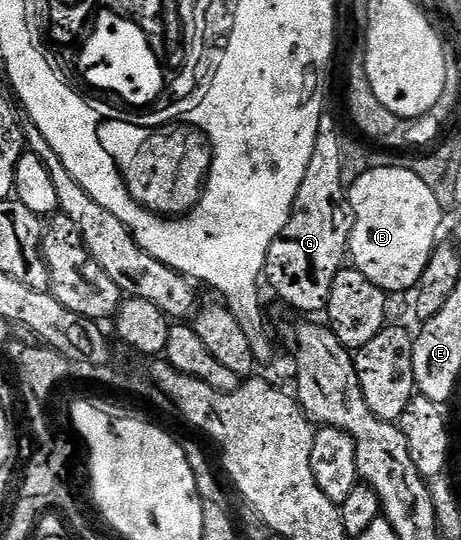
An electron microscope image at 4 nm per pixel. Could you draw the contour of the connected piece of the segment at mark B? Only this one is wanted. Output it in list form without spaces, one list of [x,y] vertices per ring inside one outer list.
[[[404,165],[370,167],[356,178],[347,187],[347,211],[353,214],[353,228],[347,231],[348,262],[383,293],[404,293],[419,281],[433,255],[442,200]]]

